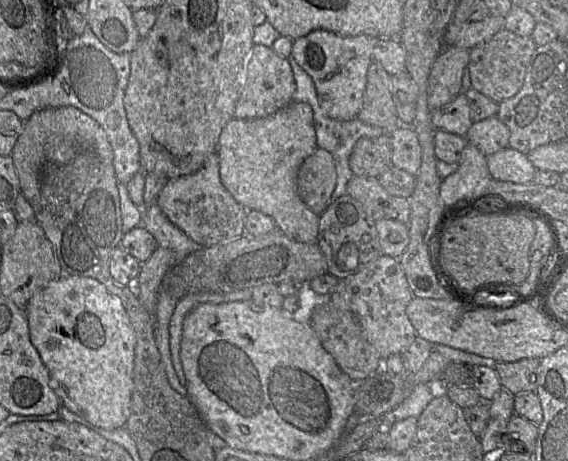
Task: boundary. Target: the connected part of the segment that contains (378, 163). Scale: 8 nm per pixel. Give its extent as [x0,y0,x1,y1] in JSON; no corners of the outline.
[350,133,393,178]

